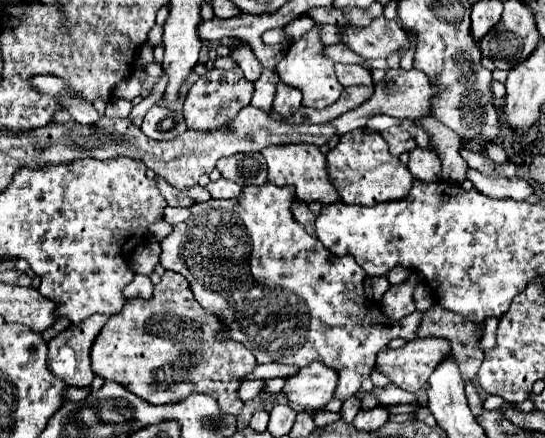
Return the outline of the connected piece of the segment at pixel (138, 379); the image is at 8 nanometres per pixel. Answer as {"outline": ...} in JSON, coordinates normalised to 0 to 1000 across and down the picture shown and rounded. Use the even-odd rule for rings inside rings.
{"outline":[[[303,619],[295,646],[284,651],[277,683],[237,683],[226,710],[193,737],[167,797],[167,842],[174,856],[229,879],[240,897],[281,925],[306,925],[317,916],[336,916],[354,897],[372,897],[398,911],[409,943],[428,952],[435,952],[446,934],[446,916],[435,893],[472,833],[475,829],[464,806],[428,779],[413,760],[413,742],[406,742],[406,733],[398,733],[387,715],[376,715],[376,705],[358,687],[339,632],[314,619]]]}

